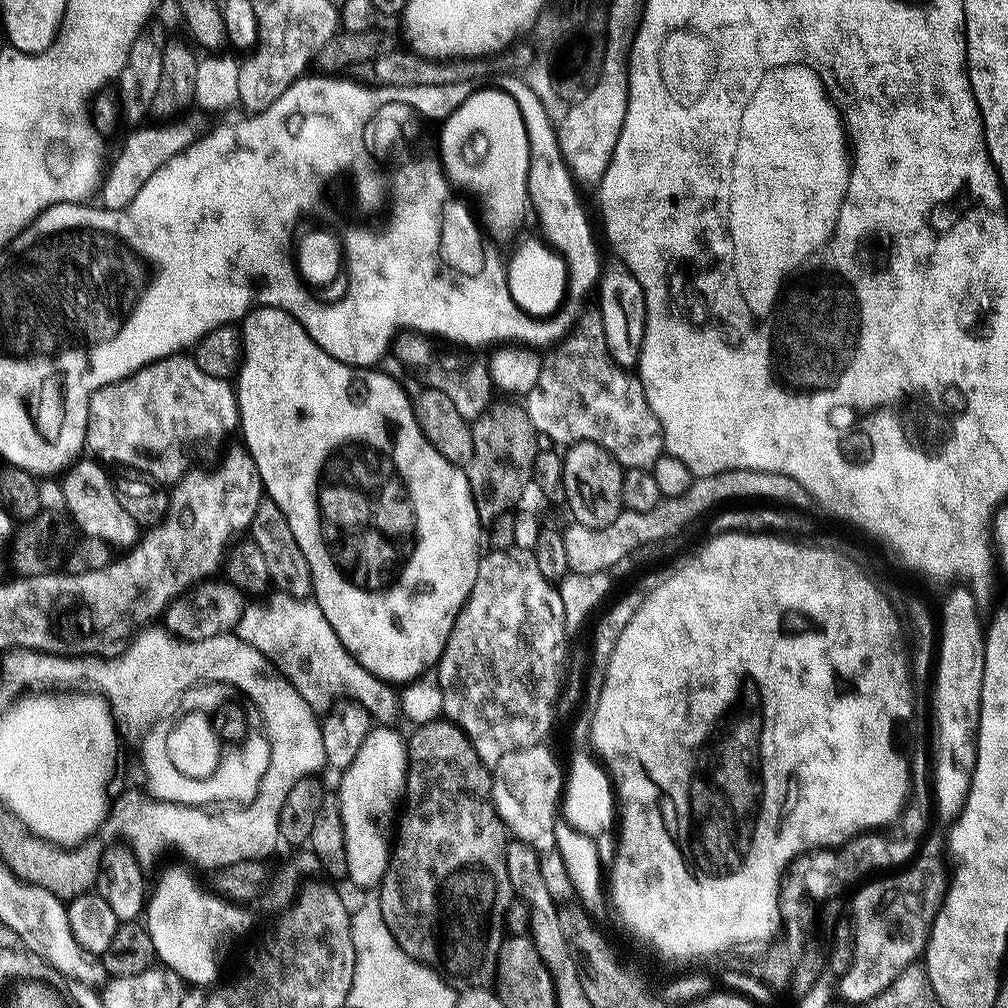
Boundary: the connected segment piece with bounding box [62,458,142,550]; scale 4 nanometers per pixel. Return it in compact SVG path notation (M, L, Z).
M92 458L84 459L77 459L63 477L64 508L72 511L72 520L81 528L84 536L98 538L117 549L122 548L120 550L132 549L142 536L142 528L136 525L135 518L124 509L125 501L117 496L113 477L104 473L105 465Z

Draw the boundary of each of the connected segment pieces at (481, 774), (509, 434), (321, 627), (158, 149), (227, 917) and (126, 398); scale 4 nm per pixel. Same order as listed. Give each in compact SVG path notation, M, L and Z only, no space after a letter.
M437 718L411 730L412 737L409 735L406 740L408 781L402 811L388 869L378 885L382 918L400 949L411 960L437 972L453 989L488 988L496 974L500 943L506 938L504 915L514 899L510 874L506 874L510 836L492 804L492 773L479 760L468 736L451 720Z
M493 402L478 418L471 421L474 454L466 465L468 485L472 492L504 492L527 489L532 484L534 458L538 451L538 433L523 403L499 404Z
M272 590L257 600L260 600L257 604L249 603L245 607L234 634L266 657L280 675L287 678L290 686L306 698L313 712L327 713L336 700L347 694L369 712L373 721L390 722L397 717L397 689L372 676L348 653L338 634L334 634L334 626L326 622L326 614L322 614L315 599Z
M160 122L157 128L140 128L137 132L132 132L128 136L128 141L120 148L120 153L116 156L116 161L111 161L107 169L106 177L102 182L100 192L103 207L109 208L112 212L120 212L123 208L128 208L138 198L138 190L150 182L150 174L154 174L170 158L174 158L180 152L185 152L192 145L194 133L188 124L176 124L180 122Z
M184 870L162 875L146 900L146 927L154 942L156 959L163 967L183 977L189 985L211 985L216 976L216 951L231 932L240 932L248 916L243 907L208 892Z
M177 354L167 356L165 360L155 360L126 379L99 388L88 403L84 442L87 451L97 461L110 460L118 466L137 468L153 476L160 485L171 486L184 476L193 463L192 448L198 447L203 440L222 439L237 424L238 409L233 385L228 380L206 374L206 370L199 368L191 355Z

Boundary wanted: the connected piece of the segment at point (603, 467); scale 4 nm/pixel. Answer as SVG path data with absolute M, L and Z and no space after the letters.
M579 440L577 444L567 445L563 453L564 458L564 500L568 508L572 511L571 519L582 526L591 528L605 528L618 518L620 513L625 511L622 502L622 482L624 481L625 469L620 467L620 463L608 453L602 446L598 446L592 440Z

